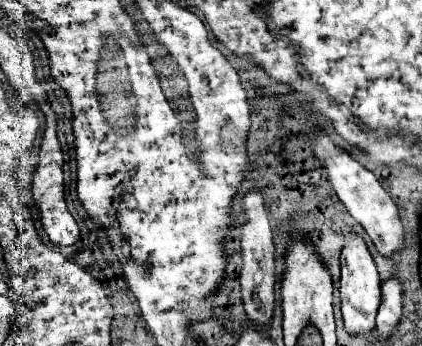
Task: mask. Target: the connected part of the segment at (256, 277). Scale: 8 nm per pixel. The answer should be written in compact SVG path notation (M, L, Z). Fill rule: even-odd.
M253 190L243 196L245 216L247 222L241 226L241 248L243 248L243 268L239 272L241 292L243 292L243 304L247 316L263 326L269 324L273 318L273 306L275 306L275 246L273 246L273 234L267 210L263 206L263 196L259 190Z

